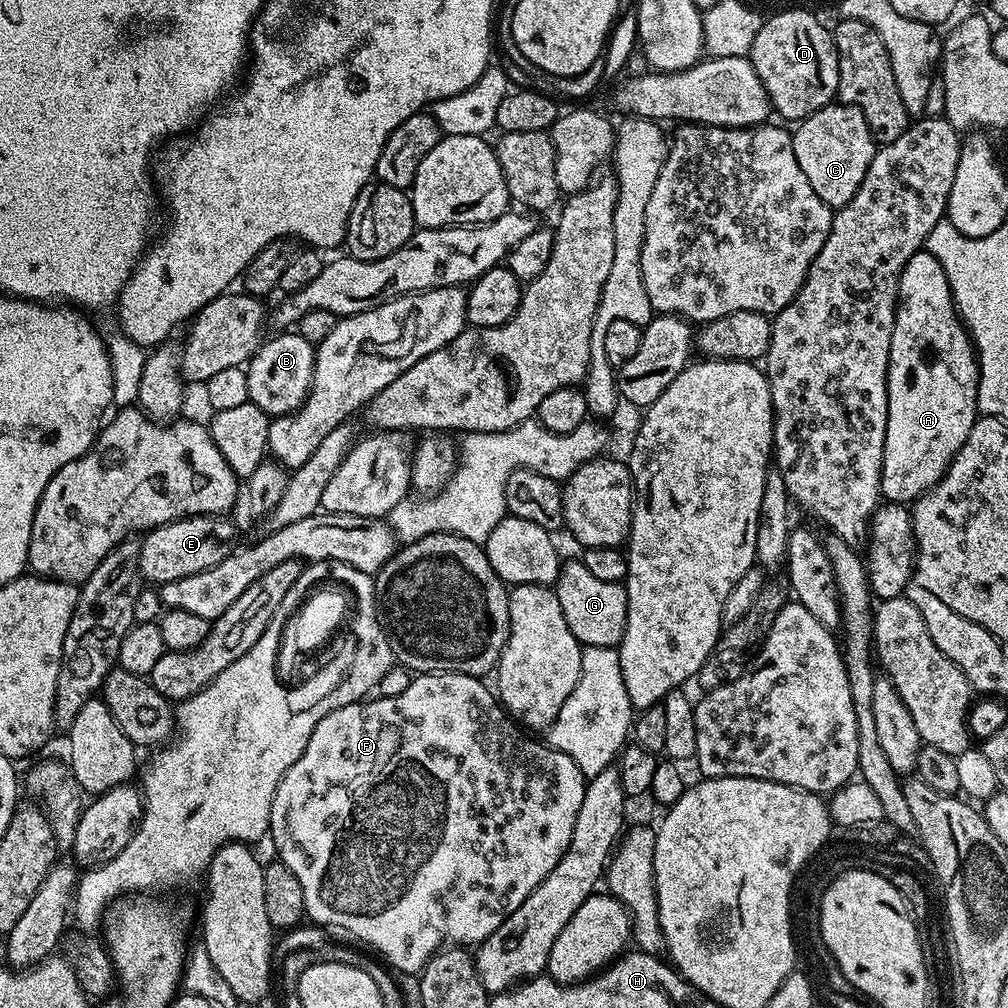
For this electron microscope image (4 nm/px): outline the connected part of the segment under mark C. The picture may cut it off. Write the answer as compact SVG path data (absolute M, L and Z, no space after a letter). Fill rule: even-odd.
M833 102L795 125L792 145L794 158L798 158L798 166L802 166L802 174L806 174L814 194L835 210L846 206L846 202L858 194L858 186L862 186L862 178L866 178L866 170L870 170L878 141L873 138L860 108Z

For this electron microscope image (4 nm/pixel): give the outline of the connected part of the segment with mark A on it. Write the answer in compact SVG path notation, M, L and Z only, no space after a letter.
M926 250L915 252L906 262L896 288L896 317L888 359L888 421L880 471L880 494L885 501L911 505L944 477L948 463L956 457L978 418L979 377L976 346L956 311L948 279L938 258Z

